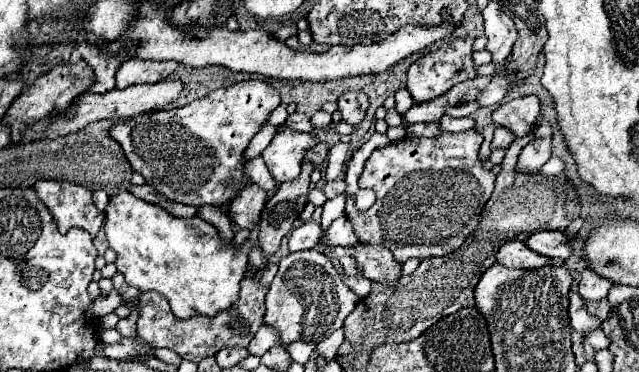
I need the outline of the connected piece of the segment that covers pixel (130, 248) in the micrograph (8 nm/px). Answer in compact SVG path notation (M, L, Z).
M119 191L113 197L109 197L105 207L105 235L109 247L117 253L115 265L117 271L125 277L125 281L141 291L157 291L165 295L177 319L189 319L193 315L213 317L219 311L229 309L229 305L237 301L239 283L245 277L247 269L247 253L253 247L251 241L247 241L243 247L225 245L217 235L217 229L211 223L203 221L201 217L191 219L173 217L163 207L147 203L131 195L129 191Z

